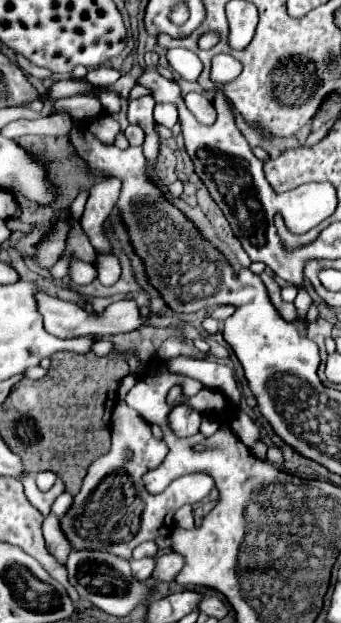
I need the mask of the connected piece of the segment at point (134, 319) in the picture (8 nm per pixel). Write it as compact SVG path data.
M38 295L38 309L44 317L44 329L60 339L74 339L74 337L84 337L84 335L98 335L98 337L118 335L118 333L134 331L144 323L144 319L138 313L138 305L128 299L108 305L102 313L88 313L84 307L80 307L76 303L62 301L62 299L50 297L50 295Z

